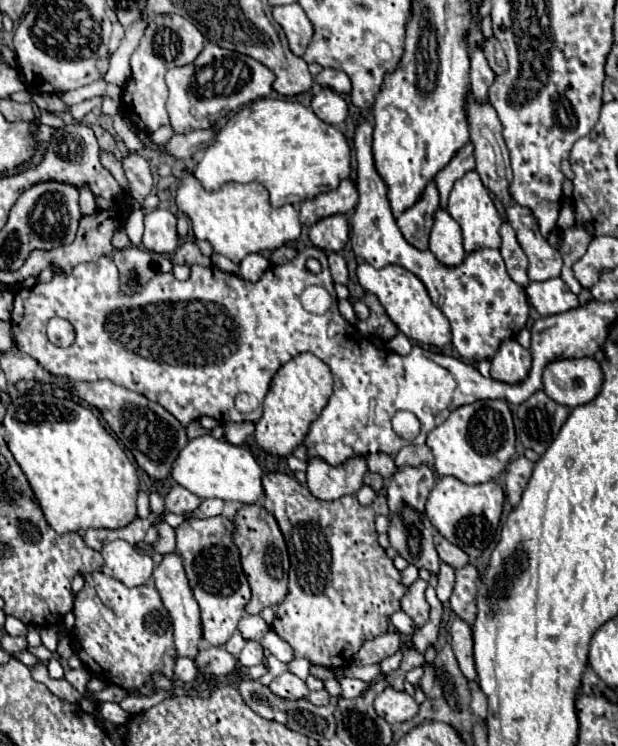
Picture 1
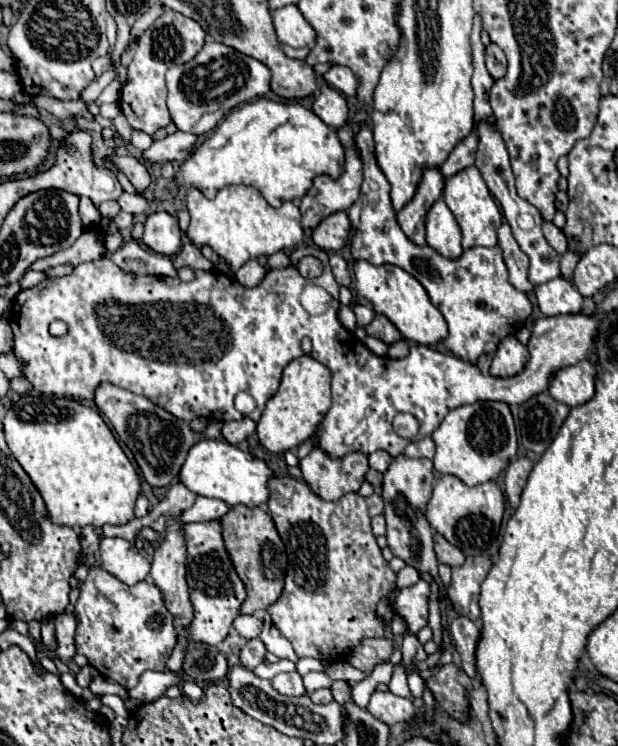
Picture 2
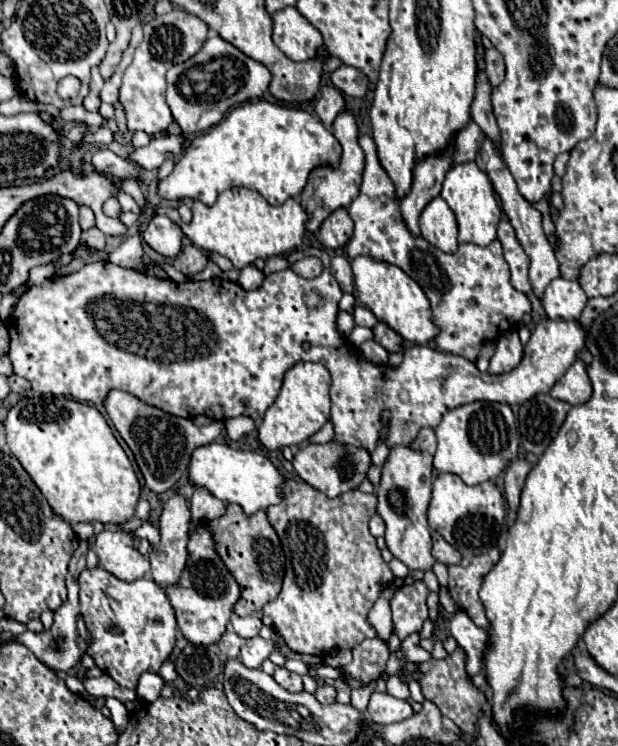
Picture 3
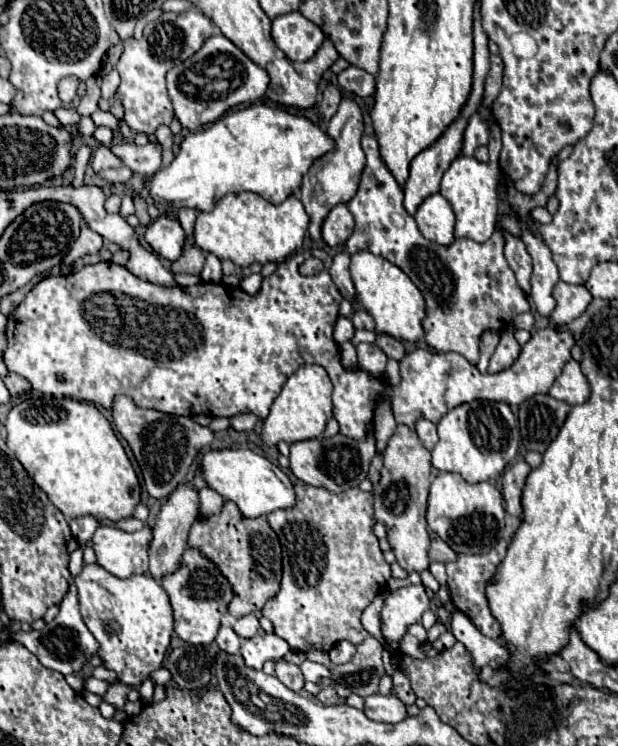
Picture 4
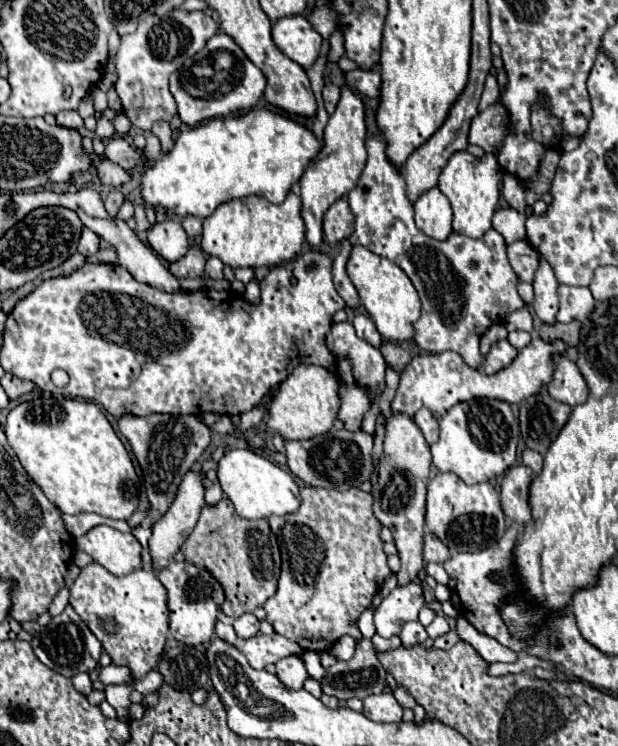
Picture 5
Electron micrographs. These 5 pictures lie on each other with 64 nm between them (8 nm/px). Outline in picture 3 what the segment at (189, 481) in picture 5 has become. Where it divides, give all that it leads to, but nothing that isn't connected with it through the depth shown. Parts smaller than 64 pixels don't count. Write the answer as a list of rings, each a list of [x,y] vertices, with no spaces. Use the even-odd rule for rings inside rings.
[[[172,496],[164,504],[158,522],[162,540],[150,552],[152,578],[162,588],[176,586],[176,582],[180,582],[180,574],[184,572],[184,564],[188,558],[186,544],[190,526],[192,522],[190,522],[188,502],[180,496]]]

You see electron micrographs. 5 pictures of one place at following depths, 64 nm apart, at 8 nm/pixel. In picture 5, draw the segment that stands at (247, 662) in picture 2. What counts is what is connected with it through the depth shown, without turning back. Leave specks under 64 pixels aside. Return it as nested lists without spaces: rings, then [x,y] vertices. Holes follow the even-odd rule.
[[[256,634],[248,638],[242,646],[242,654],[246,656],[248,664],[254,670],[262,670],[266,664],[274,664],[280,658],[286,658],[290,654],[302,654],[302,652],[304,650],[296,642],[290,642],[280,634],[270,634],[270,636]]]

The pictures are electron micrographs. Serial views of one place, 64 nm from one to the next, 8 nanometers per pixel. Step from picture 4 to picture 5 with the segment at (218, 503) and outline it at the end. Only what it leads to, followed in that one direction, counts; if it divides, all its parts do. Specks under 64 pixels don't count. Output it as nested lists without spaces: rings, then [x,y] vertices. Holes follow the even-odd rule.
[[[210,474],[210,480],[212,480],[212,486],[206,488],[206,504],[214,506],[216,502],[222,500],[222,490],[220,490],[220,486],[218,486],[218,482],[216,482],[216,478],[212,474]]]

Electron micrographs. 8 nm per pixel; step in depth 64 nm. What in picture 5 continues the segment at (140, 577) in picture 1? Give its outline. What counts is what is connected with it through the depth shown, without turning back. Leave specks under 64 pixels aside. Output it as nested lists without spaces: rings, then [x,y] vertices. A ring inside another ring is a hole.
[[[94,526],[86,536],[76,538],[76,546],[86,550],[94,562],[114,576],[126,576],[144,566],[142,544],[132,532],[120,532],[110,526]]]

